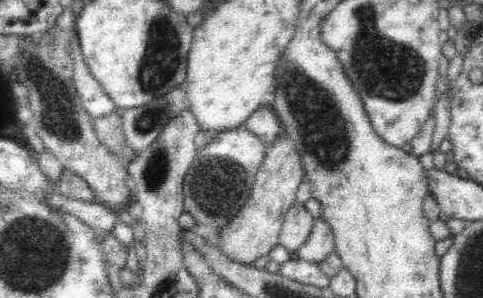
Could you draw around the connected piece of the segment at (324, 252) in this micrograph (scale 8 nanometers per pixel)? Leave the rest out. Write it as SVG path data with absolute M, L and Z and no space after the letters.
M319 218L313 223L308 239L300 249L297 249L295 256L308 263L319 264L334 251L335 241L332 230L322 218Z

